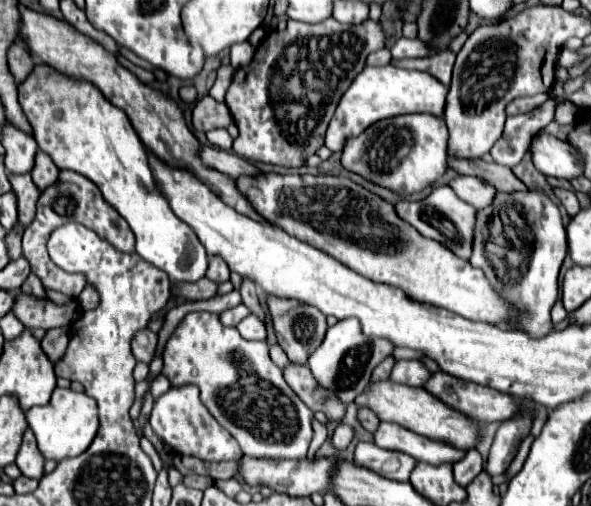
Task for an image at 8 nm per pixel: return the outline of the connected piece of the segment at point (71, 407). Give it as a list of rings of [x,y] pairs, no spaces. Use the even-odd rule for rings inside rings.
[[[56,388],[48,406],[34,406],[26,412],[26,422],[38,440],[38,450],[42,456],[46,460],[62,462],[82,454],[92,444],[98,432],[98,410],[90,396],[72,392],[70,388]]]

